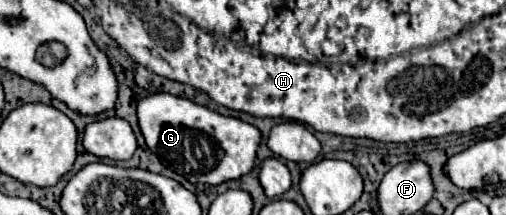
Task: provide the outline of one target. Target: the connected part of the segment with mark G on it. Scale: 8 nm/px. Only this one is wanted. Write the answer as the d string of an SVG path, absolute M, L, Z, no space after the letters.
M156 93L156 95L140 99L136 113L138 113L138 123L146 139L146 145L162 159L162 163L168 169L186 177L194 185L196 183L220 185L230 179L240 179L242 175L248 175L254 169L254 159L262 141L262 133L250 123L244 123L234 117L224 117L216 111L210 111L208 107L196 105L182 97L174 97L170 93Z

